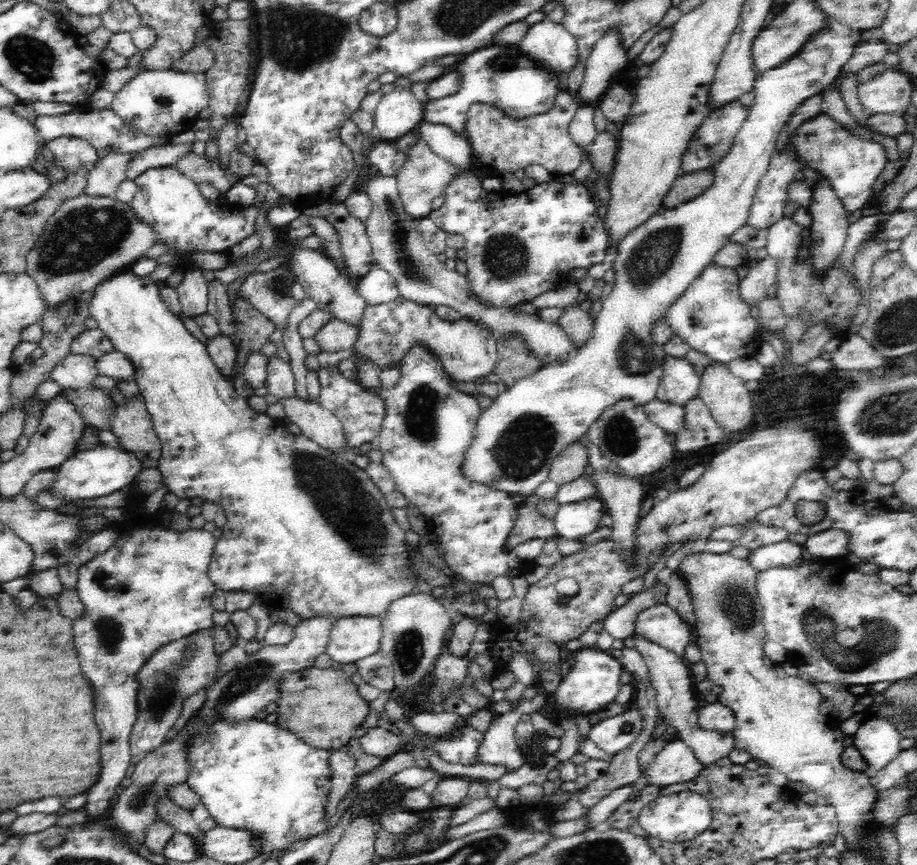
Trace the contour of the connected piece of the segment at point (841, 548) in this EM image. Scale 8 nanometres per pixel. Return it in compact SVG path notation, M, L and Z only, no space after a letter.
M838 529L813 534L803 544L806 555L812 558L837 558L847 556L847 536Z

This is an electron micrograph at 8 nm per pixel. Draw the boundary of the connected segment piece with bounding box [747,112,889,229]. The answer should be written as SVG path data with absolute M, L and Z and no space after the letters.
M822 112L819 116L806 120L800 128L796 128L796 134L782 150L774 150L768 171L758 182L747 224L754 228L767 229L785 217L787 191L789 185L795 181L797 168L802 170L802 165L828 179L830 187L849 213L860 211L867 204L877 203L879 195L874 195L873 185L888 163L886 148L882 147L882 144L854 136L852 131L844 130L842 124L836 124L830 116Z

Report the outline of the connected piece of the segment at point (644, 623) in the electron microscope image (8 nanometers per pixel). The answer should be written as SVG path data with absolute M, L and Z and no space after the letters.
M657 603L646 608L637 618L635 634L660 645L666 651L685 658L691 643L697 643L697 629L691 626L675 608L666 603Z

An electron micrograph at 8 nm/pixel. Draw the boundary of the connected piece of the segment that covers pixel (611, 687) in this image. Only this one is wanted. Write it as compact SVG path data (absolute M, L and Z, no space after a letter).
M582 648L576 652L576 664L566 678L558 684L554 698L552 698L552 708L562 706L566 712L568 710L602 710L618 694L621 686L620 675L624 671L619 662L617 653L602 651L599 648Z

